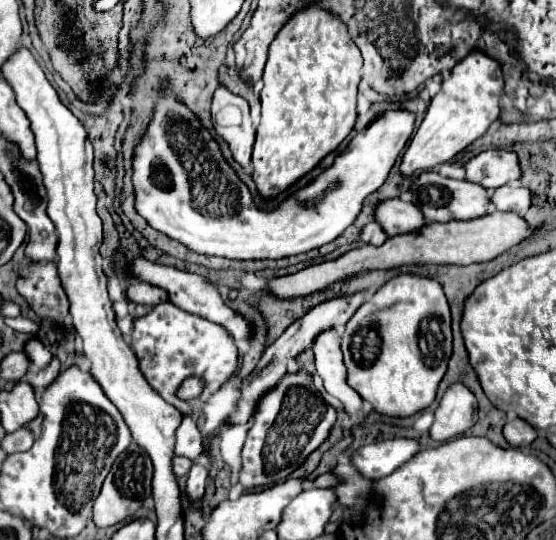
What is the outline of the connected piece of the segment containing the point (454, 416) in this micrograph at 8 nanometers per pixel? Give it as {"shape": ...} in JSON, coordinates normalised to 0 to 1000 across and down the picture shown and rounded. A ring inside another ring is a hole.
{"shape":[[[827,709],[813,713],[784,757],[781,783],[773,791],[773,809],[781,817],[806,817],[835,798],[842,798],[860,776],[856,735]]]}

